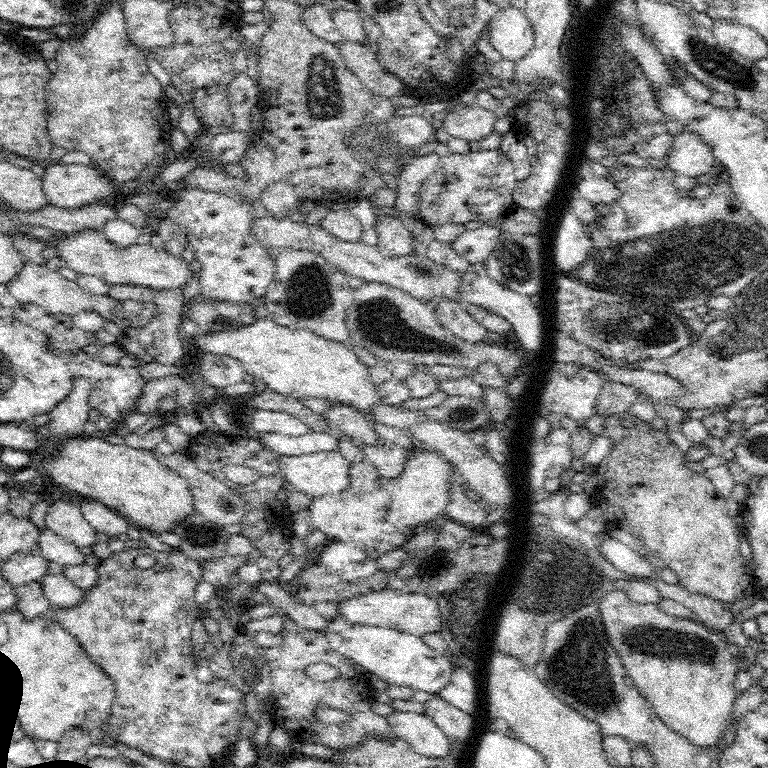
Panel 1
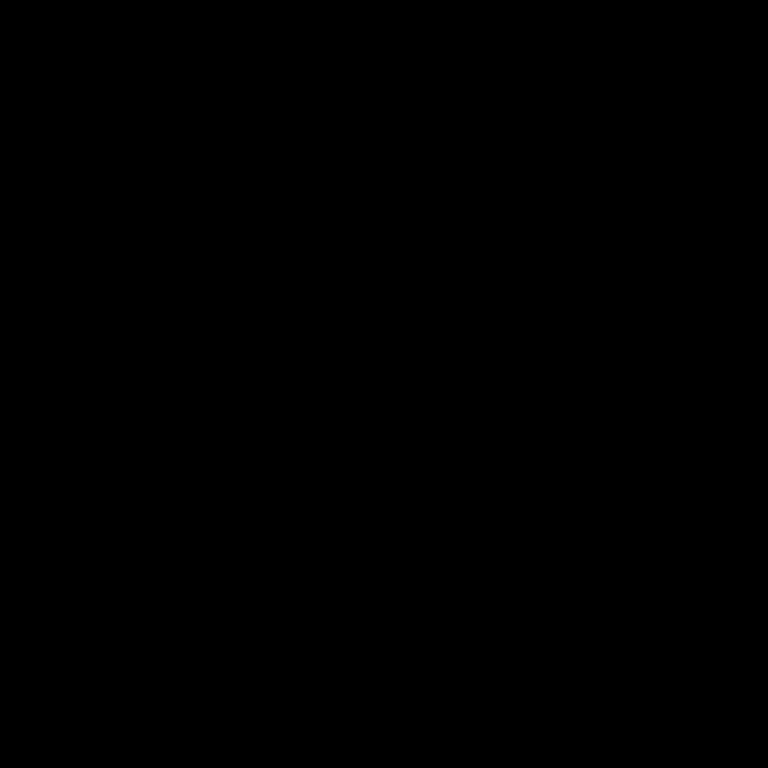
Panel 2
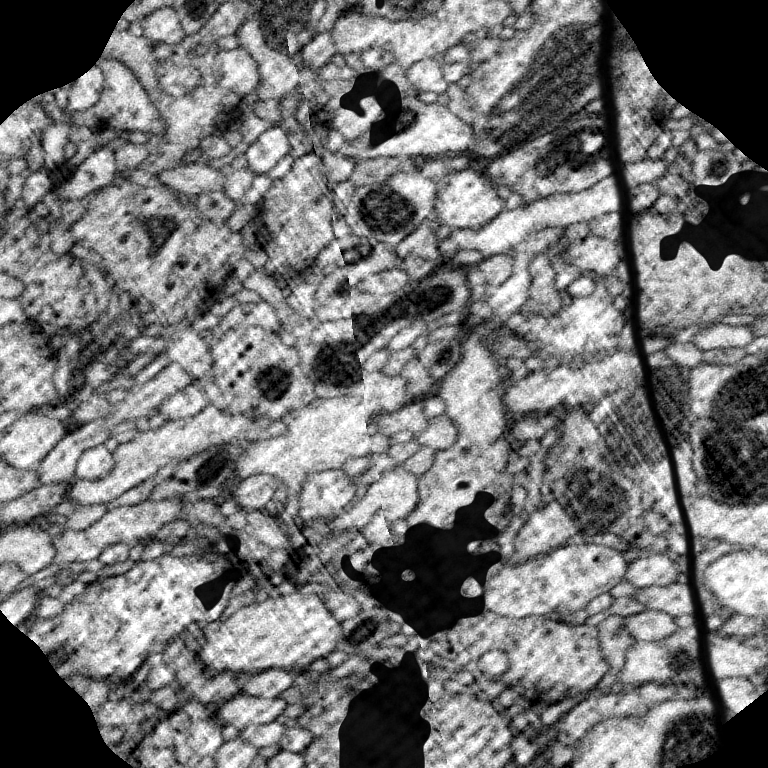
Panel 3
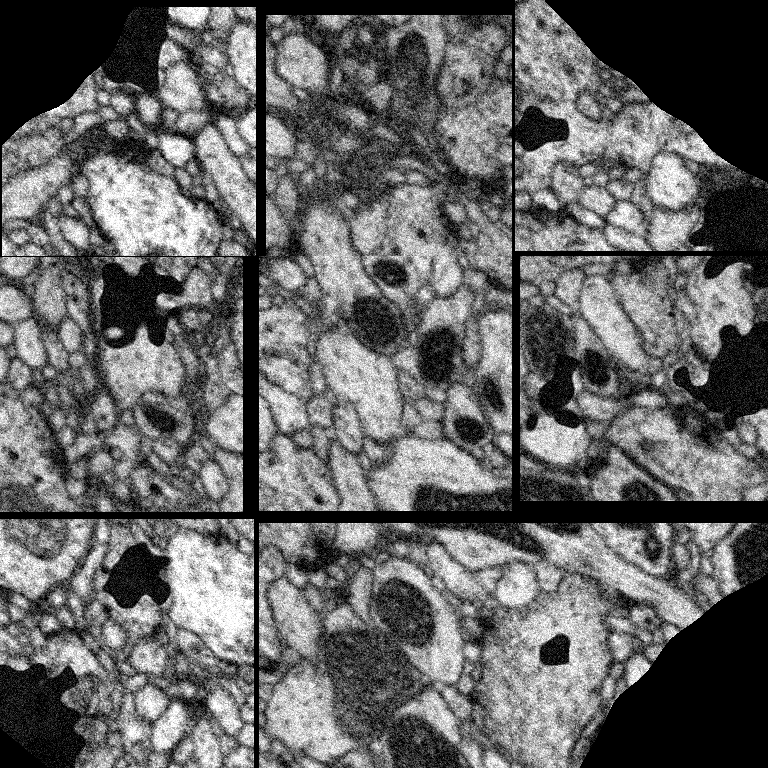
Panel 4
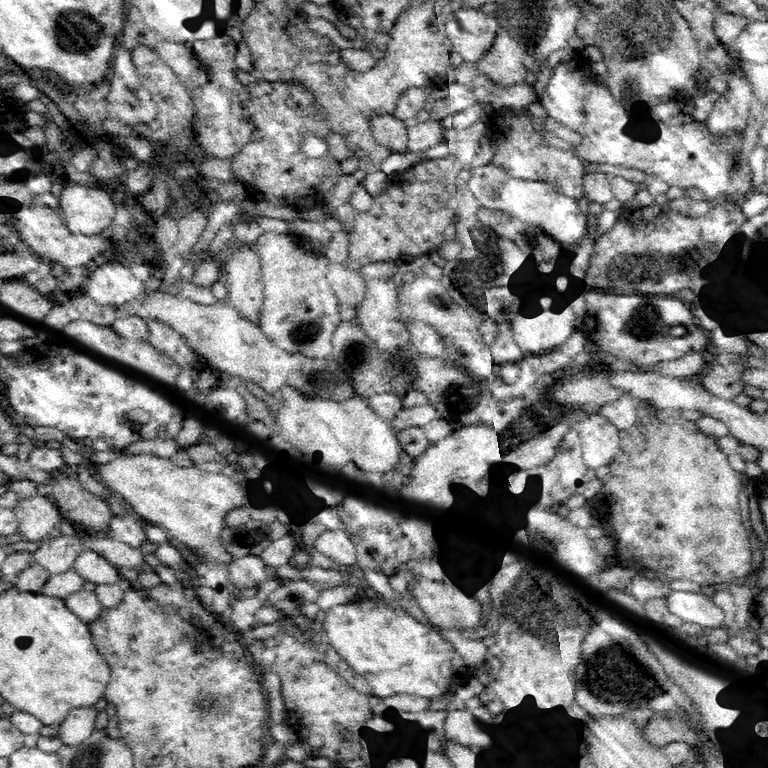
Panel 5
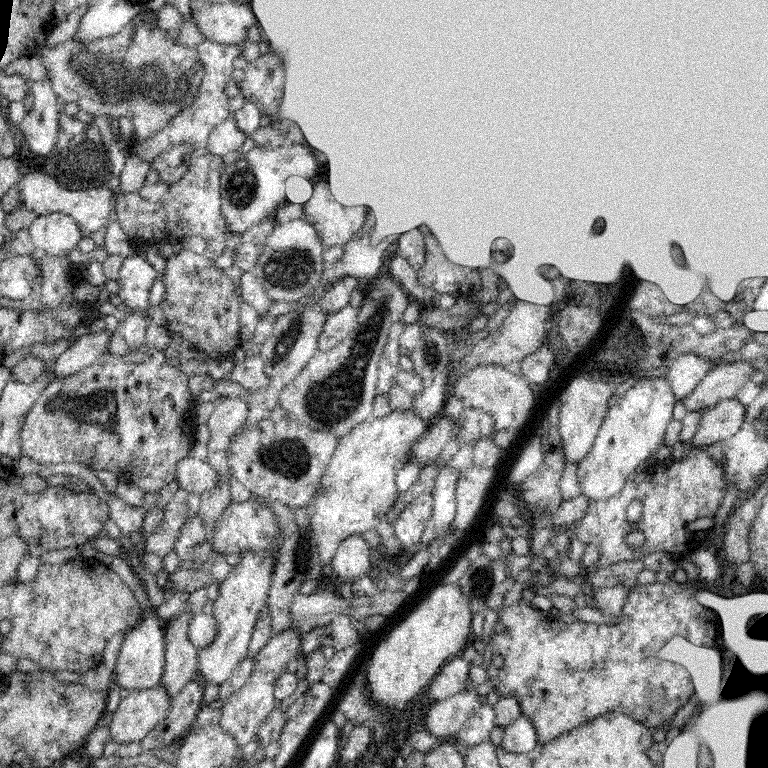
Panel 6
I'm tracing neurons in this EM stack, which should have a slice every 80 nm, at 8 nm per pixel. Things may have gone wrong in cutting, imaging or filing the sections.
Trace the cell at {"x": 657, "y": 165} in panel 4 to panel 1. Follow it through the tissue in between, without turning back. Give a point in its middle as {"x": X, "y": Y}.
{"x": 512, "y": 34}

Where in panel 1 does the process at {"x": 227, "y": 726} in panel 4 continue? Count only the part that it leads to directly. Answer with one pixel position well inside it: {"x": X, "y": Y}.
{"x": 465, "y": 692}

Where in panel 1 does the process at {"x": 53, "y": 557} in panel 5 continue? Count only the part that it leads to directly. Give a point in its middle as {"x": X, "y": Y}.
{"x": 22, "y": 569}

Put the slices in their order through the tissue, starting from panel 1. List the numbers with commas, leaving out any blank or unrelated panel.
1, 6, 3, 5, 4

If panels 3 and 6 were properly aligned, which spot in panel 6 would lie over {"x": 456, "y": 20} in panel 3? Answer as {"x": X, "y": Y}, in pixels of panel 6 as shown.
{"x": 219, "y": 75}

